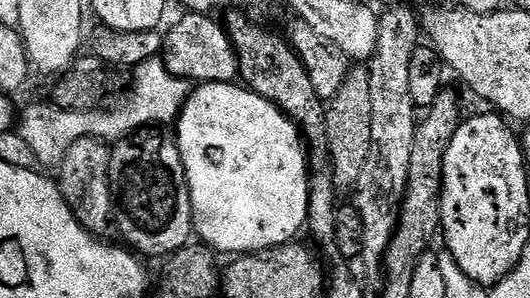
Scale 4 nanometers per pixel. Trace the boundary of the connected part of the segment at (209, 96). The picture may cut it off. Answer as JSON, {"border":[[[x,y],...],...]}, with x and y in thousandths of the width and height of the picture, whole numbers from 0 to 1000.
{"border":[[[391,282],[377,292],[355,332],[347,362],[340,376],[340,393],[332,406],[332,466],[342,487],[342,530],[349,540],[349,591],[357,601],[357,648],[364,658],[368,688],[368,779],[385,815],[411,839],[415,849],[447,846],[440,852],[492,852],[502,839],[528,832],[530,822],[547,815],[553,792],[566,765],[577,762],[583,735],[583,651],[587,614],[583,617],[583,564],[575,554],[575,497],[568,487],[568,456],[562,419],[530,362],[500,322],[491,322],[487,309],[472,302],[468,292],[436,282]]]}

